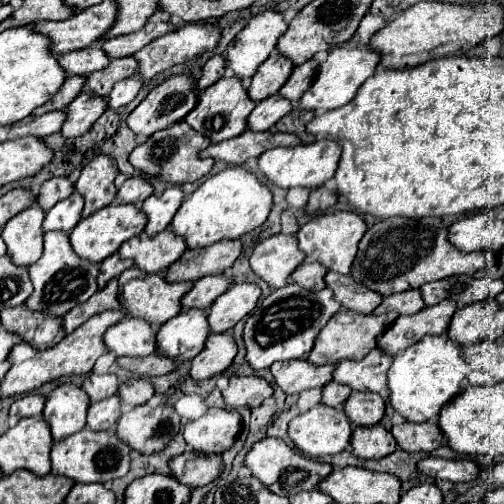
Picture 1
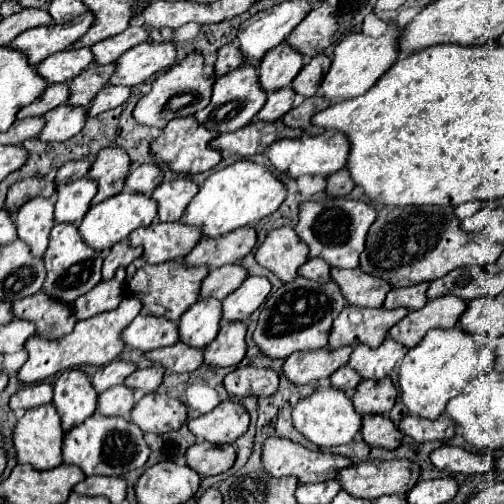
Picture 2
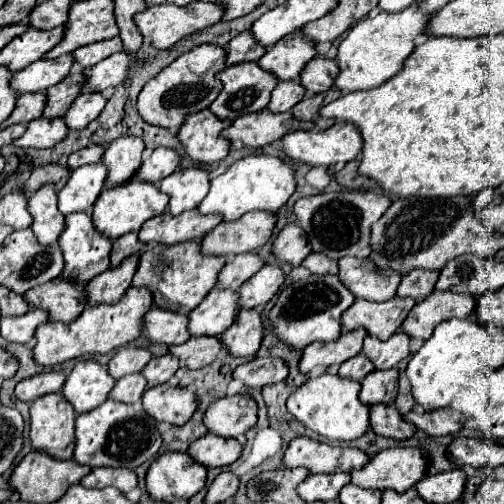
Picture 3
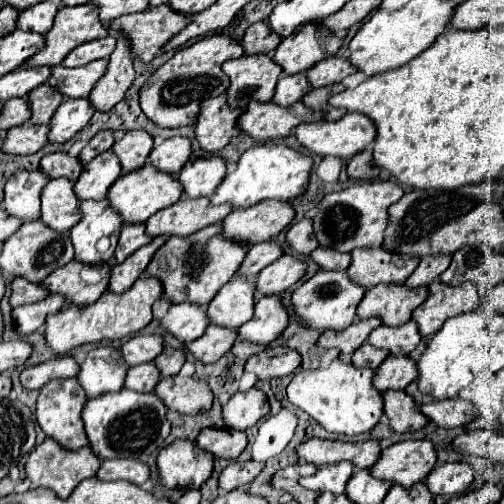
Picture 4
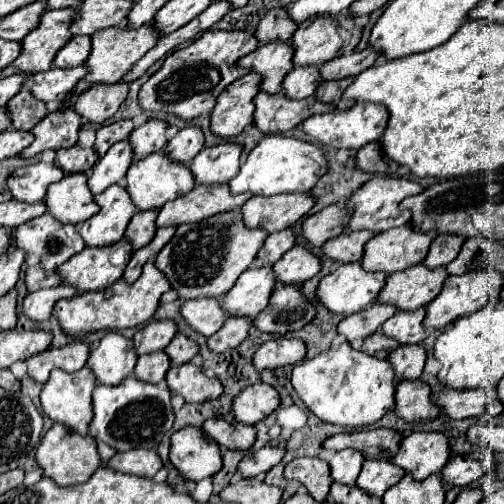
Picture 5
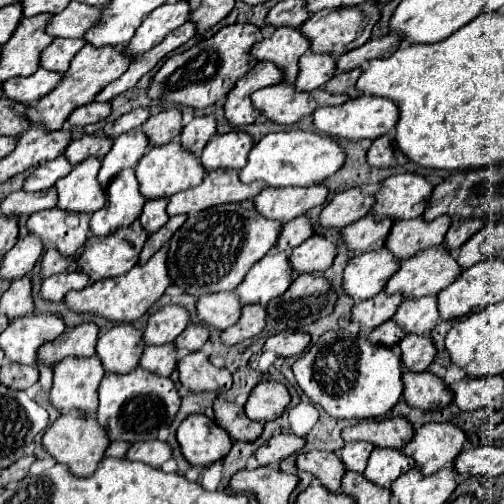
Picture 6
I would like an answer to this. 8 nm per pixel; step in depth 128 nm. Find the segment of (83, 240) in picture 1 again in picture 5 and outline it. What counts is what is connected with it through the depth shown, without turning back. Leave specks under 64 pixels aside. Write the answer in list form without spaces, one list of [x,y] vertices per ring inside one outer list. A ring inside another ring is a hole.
[[[156,152],[152,156],[146,156],[144,160],[136,160],[128,172],[126,172],[126,190],[130,194],[132,204],[136,206],[136,210],[146,212],[146,210],[156,210],[162,208],[166,202],[176,200],[180,196],[184,196],[186,192],[190,192],[194,188],[194,178],[192,172],[184,166],[184,164],[176,164],[174,160],[170,160],[168,156],[164,156],[162,152]]]

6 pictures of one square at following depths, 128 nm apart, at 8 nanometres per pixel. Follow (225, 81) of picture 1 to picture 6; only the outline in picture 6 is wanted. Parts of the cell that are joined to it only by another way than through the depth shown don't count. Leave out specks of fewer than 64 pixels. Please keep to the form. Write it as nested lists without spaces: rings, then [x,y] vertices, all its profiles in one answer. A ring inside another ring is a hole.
[[[276,28],[270,38],[254,44],[250,56],[276,64],[284,74],[284,84],[292,84],[298,76],[298,58],[308,50],[308,40],[296,28]]]

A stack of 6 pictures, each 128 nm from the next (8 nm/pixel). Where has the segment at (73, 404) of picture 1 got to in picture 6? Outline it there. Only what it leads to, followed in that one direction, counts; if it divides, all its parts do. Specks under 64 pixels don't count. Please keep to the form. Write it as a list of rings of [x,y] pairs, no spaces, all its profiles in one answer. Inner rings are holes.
[[[116,324],[98,338],[96,356],[108,374],[126,374],[138,366],[144,350],[142,334],[130,324]]]

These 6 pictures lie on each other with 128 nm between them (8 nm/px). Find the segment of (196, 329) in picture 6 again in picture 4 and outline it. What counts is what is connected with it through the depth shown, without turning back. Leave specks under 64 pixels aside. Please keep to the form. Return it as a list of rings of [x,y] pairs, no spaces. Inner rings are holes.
[[[164,348],[162,354],[156,356],[156,360],[154,360],[154,364],[156,364],[156,368],[160,370],[160,376],[162,376],[162,378],[166,378],[166,376],[176,376],[176,374],[180,372],[180,368],[182,368],[184,362],[186,362],[186,354],[184,354],[180,348],[176,348],[176,350]]]

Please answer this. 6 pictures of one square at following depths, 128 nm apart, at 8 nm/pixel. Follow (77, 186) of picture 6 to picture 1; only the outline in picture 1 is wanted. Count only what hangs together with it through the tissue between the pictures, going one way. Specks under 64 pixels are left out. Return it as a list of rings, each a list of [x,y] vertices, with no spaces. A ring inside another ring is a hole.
[[[34,204],[16,214],[2,228],[2,240],[6,242],[8,256],[12,256],[14,264],[30,266],[42,256],[42,220],[44,210]]]

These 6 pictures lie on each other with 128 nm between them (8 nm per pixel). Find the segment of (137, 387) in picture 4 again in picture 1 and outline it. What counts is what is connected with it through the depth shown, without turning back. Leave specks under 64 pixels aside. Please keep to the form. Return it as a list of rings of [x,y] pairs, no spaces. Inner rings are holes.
[[[110,396],[102,402],[96,402],[96,404],[90,404],[88,408],[88,416],[86,416],[86,428],[90,430],[112,430],[116,420],[120,418],[120,402],[118,402],[118,396]]]

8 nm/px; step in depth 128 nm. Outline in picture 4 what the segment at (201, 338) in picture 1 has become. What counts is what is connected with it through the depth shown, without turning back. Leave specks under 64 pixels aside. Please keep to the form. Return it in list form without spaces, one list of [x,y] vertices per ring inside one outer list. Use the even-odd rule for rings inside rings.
[[[234,276],[224,284],[206,308],[210,324],[222,328],[238,328],[252,316],[254,308],[254,280]]]

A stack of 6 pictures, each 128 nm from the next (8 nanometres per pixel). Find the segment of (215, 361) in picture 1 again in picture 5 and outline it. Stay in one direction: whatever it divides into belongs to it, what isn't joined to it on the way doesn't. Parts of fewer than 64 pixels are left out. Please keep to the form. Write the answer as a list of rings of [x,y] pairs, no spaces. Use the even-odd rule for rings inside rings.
[[[280,284],[272,292],[268,306],[252,320],[252,326],[260,332],[284,336],[292,330],[304,328],[314,318],[314,314],[316,310],[300,294],[300,286]]]

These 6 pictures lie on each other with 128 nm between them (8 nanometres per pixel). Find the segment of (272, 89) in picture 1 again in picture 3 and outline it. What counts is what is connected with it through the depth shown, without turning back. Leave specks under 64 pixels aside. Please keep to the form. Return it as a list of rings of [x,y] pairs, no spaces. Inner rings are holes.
[[[300,30],[284,36],[258,60],[260,68],[272,72],[278,80],[296,80],[302,68],[316,56],[314,44]]]

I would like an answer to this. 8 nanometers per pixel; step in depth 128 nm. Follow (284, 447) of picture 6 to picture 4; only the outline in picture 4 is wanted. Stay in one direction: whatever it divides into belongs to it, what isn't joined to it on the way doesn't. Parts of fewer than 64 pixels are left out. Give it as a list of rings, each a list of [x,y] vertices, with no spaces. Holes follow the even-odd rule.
[[[232,462],[230,466],[226,466],[220,474],[220,480],[218,480],[218,492],[220,494],[226,494],[230,490],[236,490],[240,486],[246,486],[250,484],[258,472],[264,468],[264,464],[258,464],[258,462]]]

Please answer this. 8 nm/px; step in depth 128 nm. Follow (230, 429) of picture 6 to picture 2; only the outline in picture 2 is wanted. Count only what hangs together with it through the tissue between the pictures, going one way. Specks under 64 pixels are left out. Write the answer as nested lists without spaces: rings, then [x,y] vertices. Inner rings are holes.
[[[208,442],[194,444],[186,450],[186,466],[196,470],[202,478],[226,472],[236,460],[234,446],[212,446]]]

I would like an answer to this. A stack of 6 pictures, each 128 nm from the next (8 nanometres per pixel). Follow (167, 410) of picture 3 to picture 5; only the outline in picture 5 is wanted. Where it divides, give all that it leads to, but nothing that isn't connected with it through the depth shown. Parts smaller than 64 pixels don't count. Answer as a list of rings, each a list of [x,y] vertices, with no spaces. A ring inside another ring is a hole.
[[[194,364],[172,366],[166,374],[166,384],[172,394],[182,396],[190,404],[216,400],[222,394],[222,384],[218,378],[206,378],[202,368]]]

